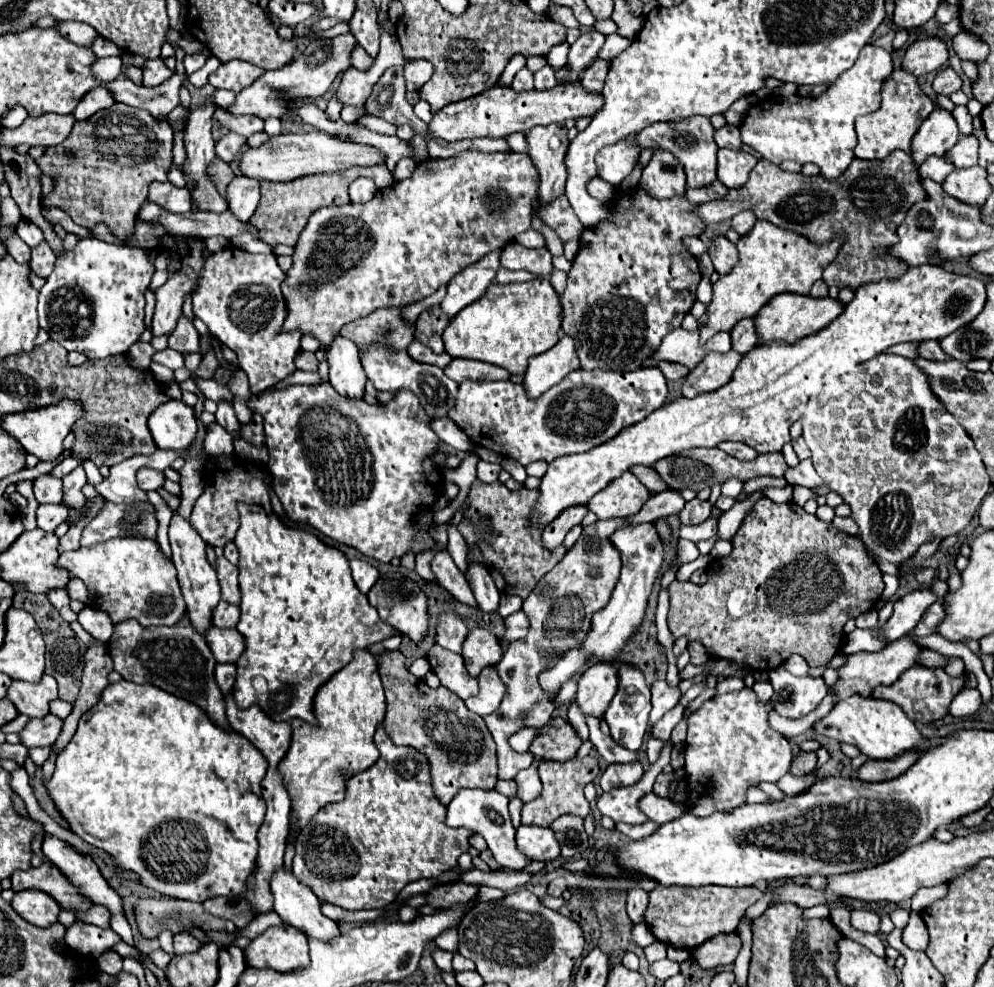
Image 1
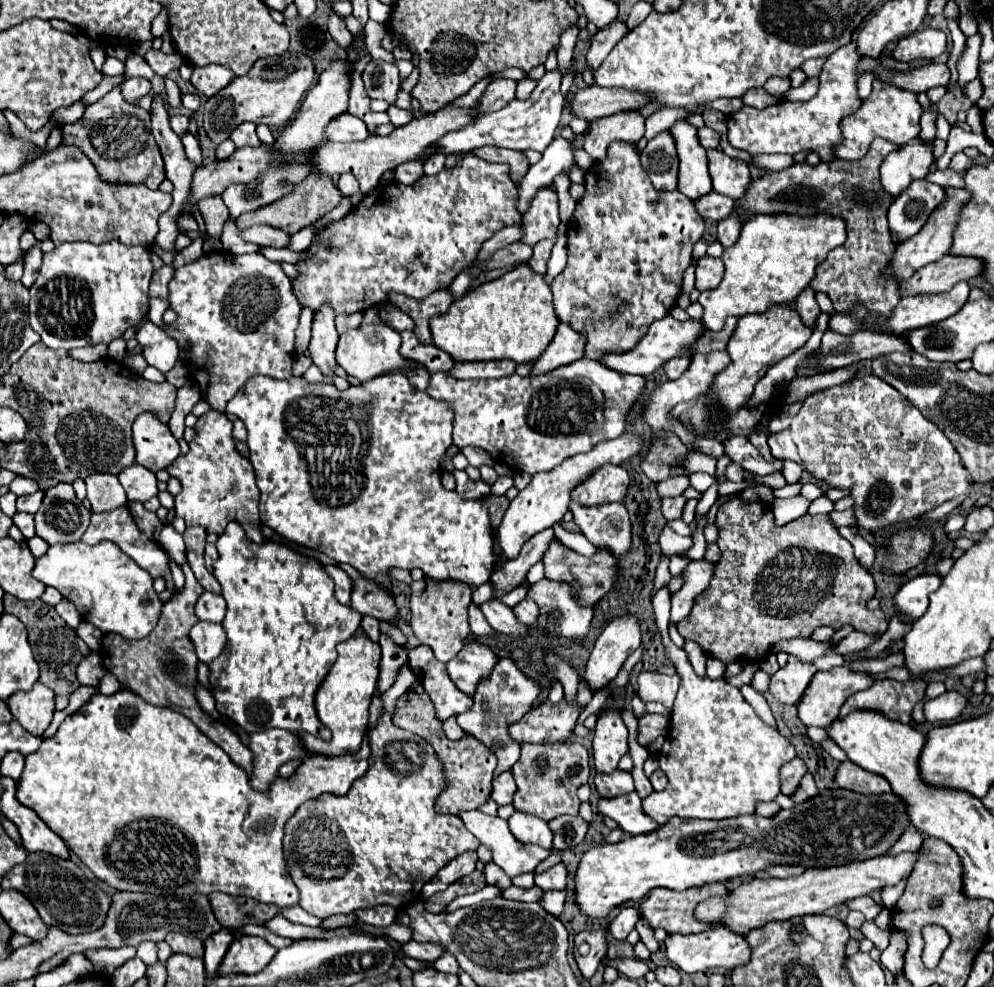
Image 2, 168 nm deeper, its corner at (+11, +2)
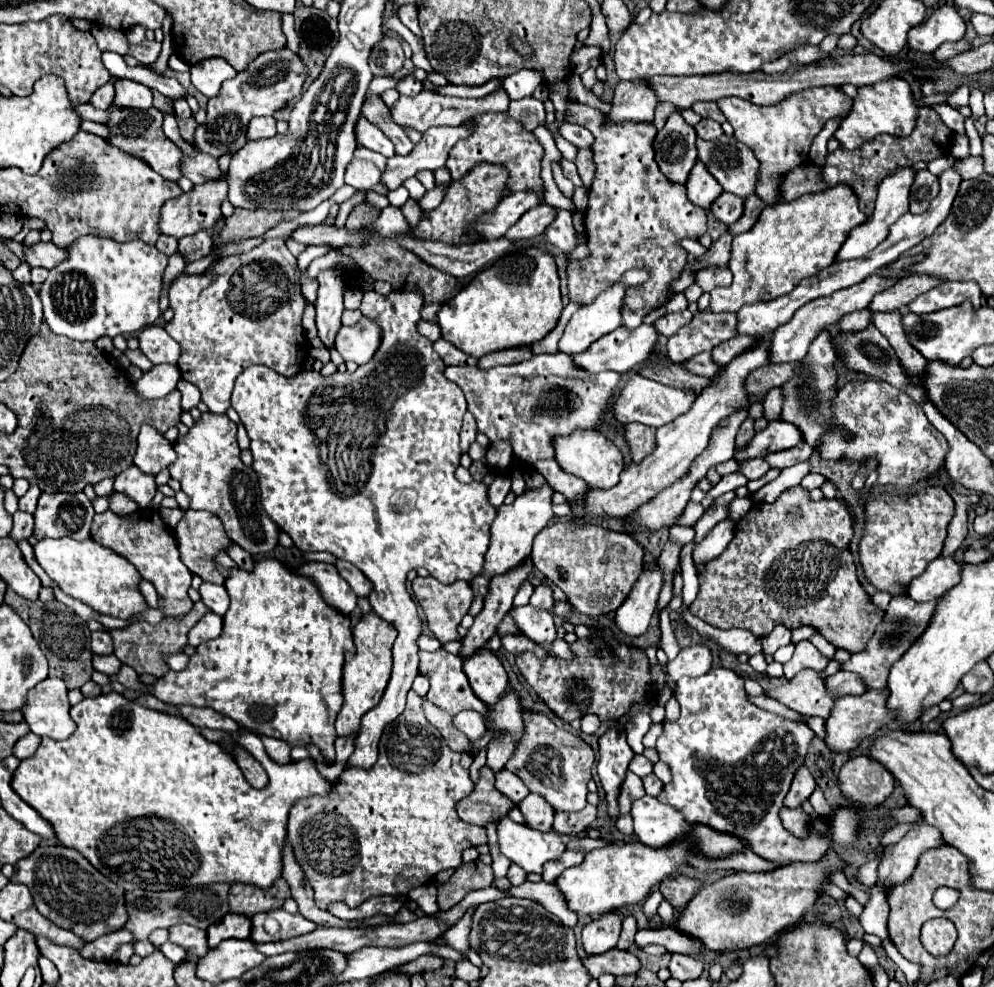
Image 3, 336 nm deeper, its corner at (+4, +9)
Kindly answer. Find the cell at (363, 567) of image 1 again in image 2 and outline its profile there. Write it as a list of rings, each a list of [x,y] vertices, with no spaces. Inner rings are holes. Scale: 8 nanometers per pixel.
[[[326,565],[324,571],[326,571],[326,573],[332,577],[332,581],[334,581],[334,597],[338,599],[338,603],[350,605],[350,591],[352,591],[352,581],[350,581],[350,577],[348,577],[342,569],[338,569],[336,565]]]

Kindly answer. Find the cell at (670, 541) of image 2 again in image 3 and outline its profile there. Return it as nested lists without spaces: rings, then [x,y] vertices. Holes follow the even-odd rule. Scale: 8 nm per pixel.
[[[691,502],[691,504],[685,508],[685,512],[681,514],[677,526],[693,526],[693,524],[703,516],[703,512],[705,512],[705,508],[703,508],[701,504]]]

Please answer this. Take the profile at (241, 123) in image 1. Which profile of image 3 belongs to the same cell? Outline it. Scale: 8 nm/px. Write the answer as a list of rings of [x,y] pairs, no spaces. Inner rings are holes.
[[[259,116],[259,118],[253,118],[249,122],[249,128],[247,128],[247,140],[261,140],[261,138],[271,138],[275,136],[277,130],[275,130],[275,118],[273,116]]]

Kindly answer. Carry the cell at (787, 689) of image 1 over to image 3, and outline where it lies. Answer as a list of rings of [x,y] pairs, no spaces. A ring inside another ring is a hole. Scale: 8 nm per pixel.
[[[801,640],[799,644],[795,644],[795,654],[793,658],[785,664],[785,678],[791,680],[797,672],[801,672],[803,668],[815,668],[815,670],[825,670],[825,666],[829,664],[829,660],[809,642],[809,640]]]

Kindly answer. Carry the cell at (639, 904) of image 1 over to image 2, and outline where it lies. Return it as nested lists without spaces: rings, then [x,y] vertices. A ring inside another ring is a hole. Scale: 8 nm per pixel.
[[[622,907],[620,913],[618,913],[618,917],[610,923],[608,929],[610,929],[610,933],[612,933],[616,939],[624,941],[624,939],[628,937],[628,933],[634,929],[634,925],[638,923],[638,919],[640,919],[640,915],[638,915],[636,909],[632,909],[632,907]]]

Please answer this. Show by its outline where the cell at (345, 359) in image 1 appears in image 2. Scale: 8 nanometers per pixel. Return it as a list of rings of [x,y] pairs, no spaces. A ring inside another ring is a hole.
[[[326,303],[314,313],[310,355],[314,365],[318,365],[320,371],[330,377],[334,377],[334,369],[338,365],[334,355],[336,343],[338,343],[338,331],[334,325],[334,309]]]

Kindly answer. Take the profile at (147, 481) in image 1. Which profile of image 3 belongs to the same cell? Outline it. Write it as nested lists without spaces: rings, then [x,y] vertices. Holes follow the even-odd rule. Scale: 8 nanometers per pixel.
[[[133,464],[115,478],[115,490],[131,496],[141,508],[147,508],[157,492],[157,484],[153,474],[145,474]]]

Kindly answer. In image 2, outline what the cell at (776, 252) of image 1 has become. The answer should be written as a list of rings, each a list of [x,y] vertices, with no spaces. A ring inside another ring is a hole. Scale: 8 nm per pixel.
[[[814,213],[810,217],[800,215],[754,215],[742,225],[740,239],[724,249],[722,261],[726,265],[726,275],[716,289],[700,293],[700,305],[704,307],[704,325],[710,331],[720,331],[726,317],[742,317],[748,313],[768,311],[772,305],[782,305],[794,301],[814,279],[816,267],[826,259],[826,255],[846,241],[846,223],[842,217],[832,217],[828,213]]]

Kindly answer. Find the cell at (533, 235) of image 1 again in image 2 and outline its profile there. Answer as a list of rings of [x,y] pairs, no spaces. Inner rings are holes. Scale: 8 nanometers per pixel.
[[[542,187],[536,193],[530,209],[522,215],[522,225],[524,225],[522,243],[530,245],[530,247],[542,239],[556,237],[556,231],[560,225],[556,193],[550,191],[548,187]]]

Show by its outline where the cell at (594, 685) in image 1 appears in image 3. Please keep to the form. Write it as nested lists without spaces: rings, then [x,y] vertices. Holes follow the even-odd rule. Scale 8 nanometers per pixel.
[[[659,568],[651,572],[643,572],[639,576],[631,594],[617,608],[617,616],[615,616],[615,624],[625,636],[637,638],[647,632],[659,598],[659,590],[661,590]]]

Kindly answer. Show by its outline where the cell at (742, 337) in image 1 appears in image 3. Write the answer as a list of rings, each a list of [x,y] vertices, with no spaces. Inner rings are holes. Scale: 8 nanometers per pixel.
[[[699,310],[689,324],[677,330],[667,342],[669,358],[675,364],[689,360],[689,356],[707,352],[717,344],[733,338],[737,334],[737,314],[723,312],[713,314],[711,310]]]

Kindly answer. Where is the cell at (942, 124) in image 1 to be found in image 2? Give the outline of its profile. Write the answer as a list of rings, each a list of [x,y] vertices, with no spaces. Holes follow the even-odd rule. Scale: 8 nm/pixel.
[[[914,139],[900,151],[890,153],[880,165],[880,183],[896,199],[914,179],[922,179],[932,163],[932,143]]]

